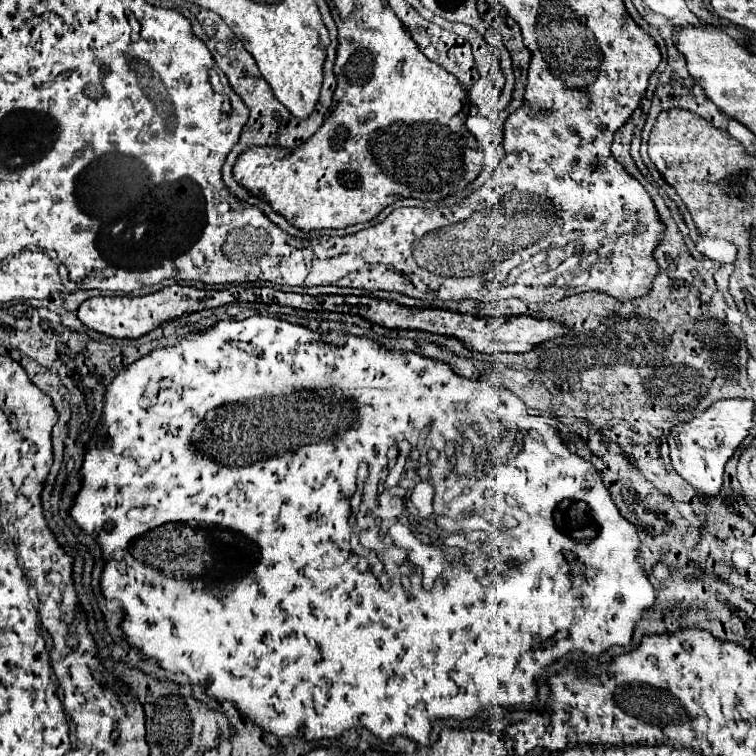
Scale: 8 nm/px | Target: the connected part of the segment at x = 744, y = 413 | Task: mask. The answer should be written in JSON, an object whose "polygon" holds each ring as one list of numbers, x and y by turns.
{"polygon":[[723,399,689,423,681,423,667,435,671,465,679,477,693,485,703,499,717,497,723,485,723,467,753,427,753,403,747,399]]}

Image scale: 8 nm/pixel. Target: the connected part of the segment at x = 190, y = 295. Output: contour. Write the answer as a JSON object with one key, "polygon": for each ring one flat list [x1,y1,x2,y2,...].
{"polygon":[[169,285,157,293,149,293,143,297,93,297,85,303,81,303,77,317,87,329,93,329,97,333,105,333,115,339,135,339,141,337,153,329,157,329,163,321,181,317,183,313,193,313,201,311,211,305,211,295,213,291,203,291,195,287,185,287,185,285]]}

